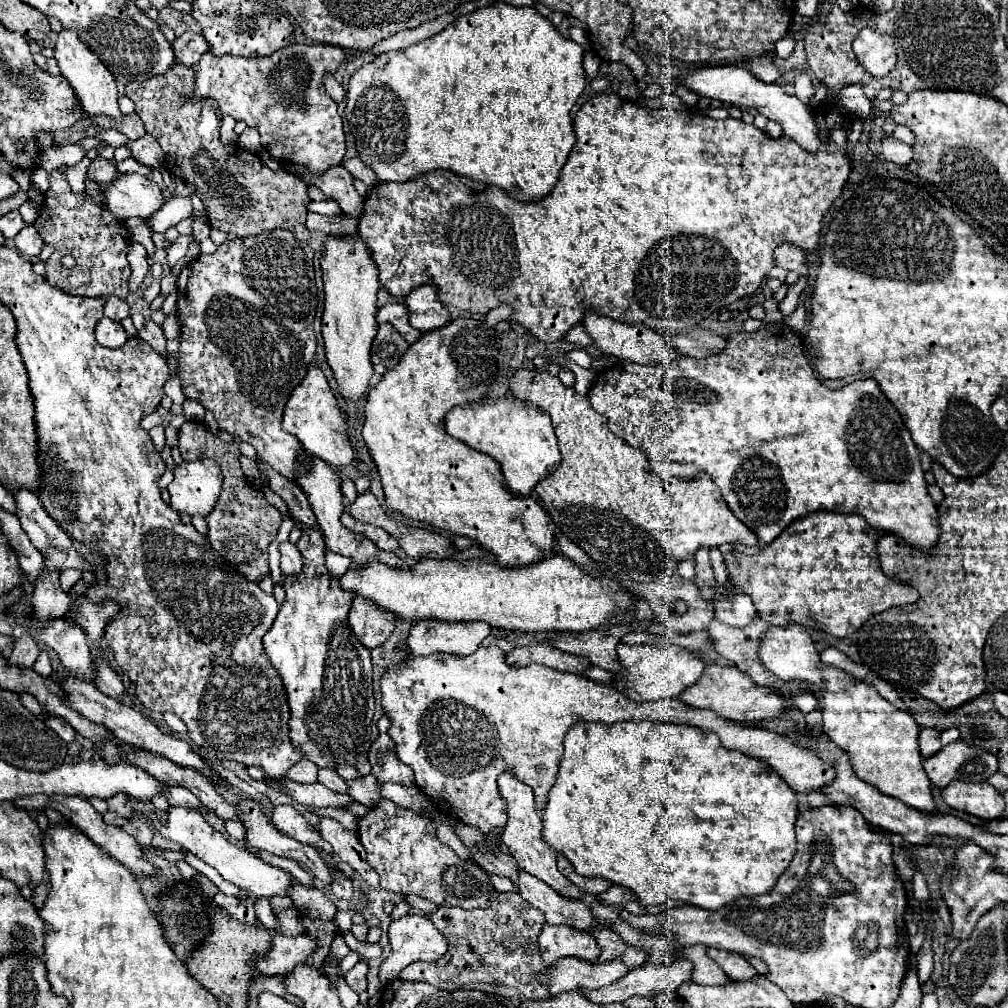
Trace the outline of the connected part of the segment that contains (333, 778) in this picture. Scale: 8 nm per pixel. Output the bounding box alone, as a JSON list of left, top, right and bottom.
[317,769,347,793]

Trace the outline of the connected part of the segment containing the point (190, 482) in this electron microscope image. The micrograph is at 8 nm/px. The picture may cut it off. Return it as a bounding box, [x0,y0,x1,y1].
[167,459,223,517]

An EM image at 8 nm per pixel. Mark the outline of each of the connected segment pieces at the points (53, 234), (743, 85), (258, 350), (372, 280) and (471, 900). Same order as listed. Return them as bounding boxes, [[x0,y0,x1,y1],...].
[[33,171,131,299],[683,65,821,151],[177,229,317,479],[321,237,377,403],[359,799,495,909]]

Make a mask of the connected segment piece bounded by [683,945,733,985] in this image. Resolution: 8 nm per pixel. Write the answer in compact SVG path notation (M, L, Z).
M703 945L685 947L683 953L685 953L685 957L687 957L689 961L693 961L693 965L695 965L693 977L691 977L695 983L701 983L701 985L729 985L729 983L733 983L733 981L723 973L723 969L719 969L719 965L715 965L715 963L707 957Z

